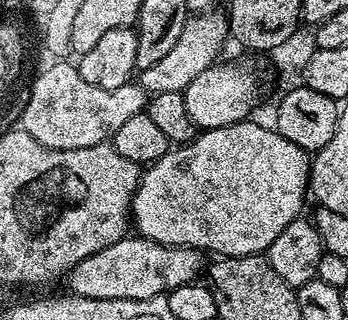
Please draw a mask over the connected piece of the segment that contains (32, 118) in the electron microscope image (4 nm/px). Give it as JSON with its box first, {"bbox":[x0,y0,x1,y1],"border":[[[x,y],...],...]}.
{"bbox":[19,61,147,149],"border":[[[53,61],[53,64],[34,81],[28,88],[29,100],[23,109],[19,127],[39,145],[47,145],[51,149],[83,149],[91,145],[112,140],[113,135],[130,117],[142,114],[147,102],[147,92],[140,82],[130,81],[127,85],[119,85],[119,89],[99,89],[99,85],[90,85],[83,81],[83,77],[77,72],[72,62]]]}

